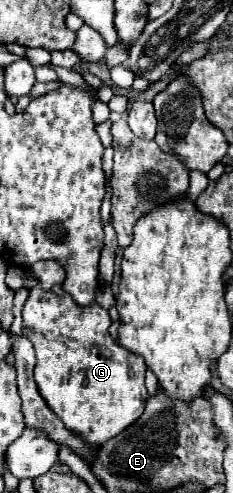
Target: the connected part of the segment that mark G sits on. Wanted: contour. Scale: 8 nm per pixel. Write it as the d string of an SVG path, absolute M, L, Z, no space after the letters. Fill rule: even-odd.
M38 285L32 287L28 301L22 309L24 327L22 333L34 343L36 349L36 369L34 379L40 395L48 403L48 407L62 419L64 427L78 437L82 437L90 445L102 445L108 439L116 437L128 425L132 425L144 413L148 391L144 385L146 363L138 353L132 353L118 345L110 333L110 315L100 305L88 305L88 309L76 305L72 297L56 285L56 289L44 291Z

